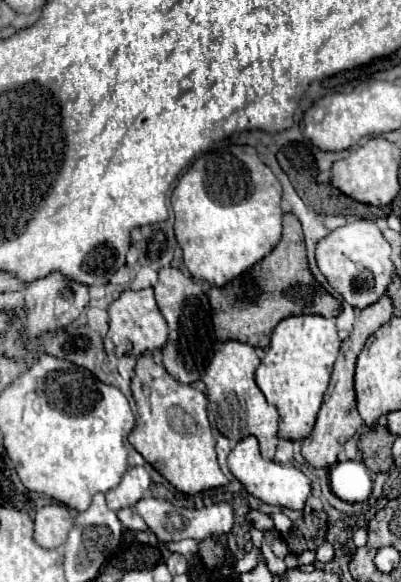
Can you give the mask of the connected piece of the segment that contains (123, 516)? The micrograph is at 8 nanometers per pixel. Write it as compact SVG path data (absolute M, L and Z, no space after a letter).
M120 509L118 511L118 519L122 521L124 527L128 527L132 531L146 531L146 533L150 531L148 525L146 525L146 521L134 509Z

